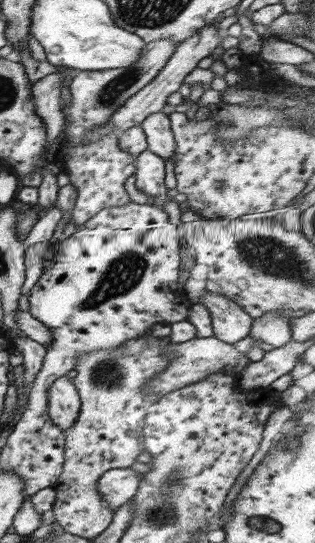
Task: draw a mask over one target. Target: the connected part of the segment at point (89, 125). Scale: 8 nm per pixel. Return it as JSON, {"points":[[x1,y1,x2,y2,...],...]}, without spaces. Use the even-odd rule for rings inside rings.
{"points":[[163,38,153,43,149,42,142,48,139,60,133,66,113,70,79,71,66,82,71,100,68,102,69,105,62,104,64,141,53,163,61,166,68,176,68,182,76,188,73,210,70,214,70,222,73,224,83,224,103,208,125,206,131,202,123,189,123,184,125,179,134,173,135,156,118,147,117,130,102,134,102,137,96,140,84,140,84,136,86,132,106,123,111,113,117,110,126,98,133,96,151,82,171,57,176,46,177,42]]}

